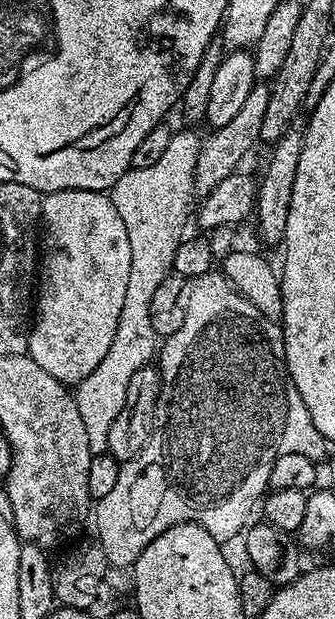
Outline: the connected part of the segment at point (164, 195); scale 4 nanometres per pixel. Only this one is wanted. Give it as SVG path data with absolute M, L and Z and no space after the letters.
M178 130L173 134L163 157L155 165L124 171L108 192L127 229L127 241L131 241L131 277L127 277L127 294L123 297L115 341L111 341L107 357L75 387L79 414L93 453L108 452L107 437L111 434L111 425L115 425L115 417L119 417L119 409L123 409L123 401L127 401L127 384L137 370L154 362L159 351L159 337L155 325L151 325L151 297L155 297L155 289L163 285L173 270L175 249L179 249L183 238L181 226L188 215L190 218L195 203L195 161L199 161L202 136L193 132L196 130L185 130L189 131Z

